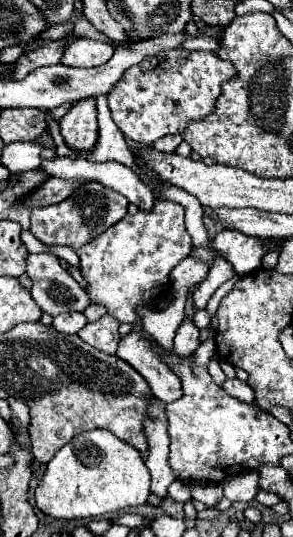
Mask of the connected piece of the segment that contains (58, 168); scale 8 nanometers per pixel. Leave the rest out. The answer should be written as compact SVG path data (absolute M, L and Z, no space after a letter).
M57 157L53 161L45 161L43 171L53 177L61 177L61 179L63 177L65 179L83 177L83 179L99 181L105 187L111 187L117 193L121 193L123 197L127 197L129 203L139 207L139 211L151 211L153 203L155 203L151 189L147 185L143 185L141 179L137 179L137 175L129 167L119 165L115 161L91 163L91 161L85 161L83 157L79 157L75 161L67 159L67 157Z

